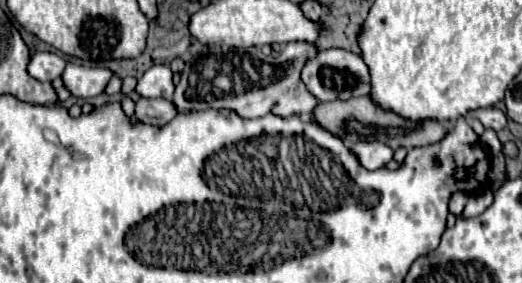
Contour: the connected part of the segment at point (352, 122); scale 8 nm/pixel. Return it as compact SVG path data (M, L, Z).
M348 98L348 102L320 102L316 110L312 112L312 120L328 130L330 134L336 134L342 142L384 142L392 150L398 146L414 148L414 146L428 146L438 142L448 130L442 122L426 120L426 122L412 122L406 118L400 118L394 112L384 112L378 106L370 102L370 98Z

